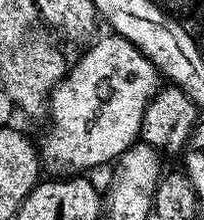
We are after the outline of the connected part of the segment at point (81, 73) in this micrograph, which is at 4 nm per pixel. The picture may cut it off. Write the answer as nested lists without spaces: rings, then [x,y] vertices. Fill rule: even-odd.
[[[100,35],[92,48],[70,65],[67,75],[51,92],[51,125],[37,140],[39,158],[42,167],[51,171],[48,173],[83,174],[86,168],[110,165],[140,139],[145,106],[158,94],[161,77],[133,42],[123,36],[106,35]]]

